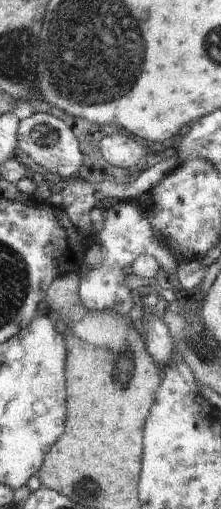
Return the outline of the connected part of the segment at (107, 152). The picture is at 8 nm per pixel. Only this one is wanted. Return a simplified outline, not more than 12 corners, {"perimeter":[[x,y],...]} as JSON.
{"perimeter":[[122,132],[98,149],[106,162],[126,170],[153,149]]}

